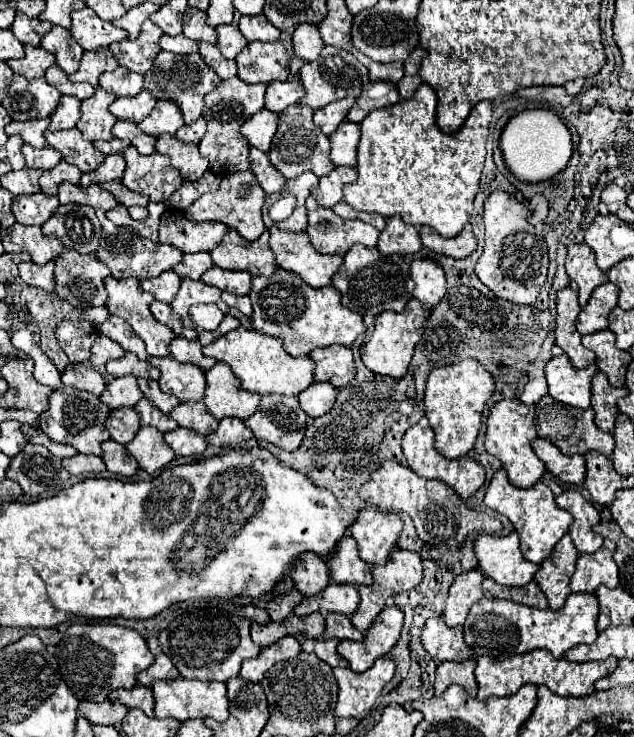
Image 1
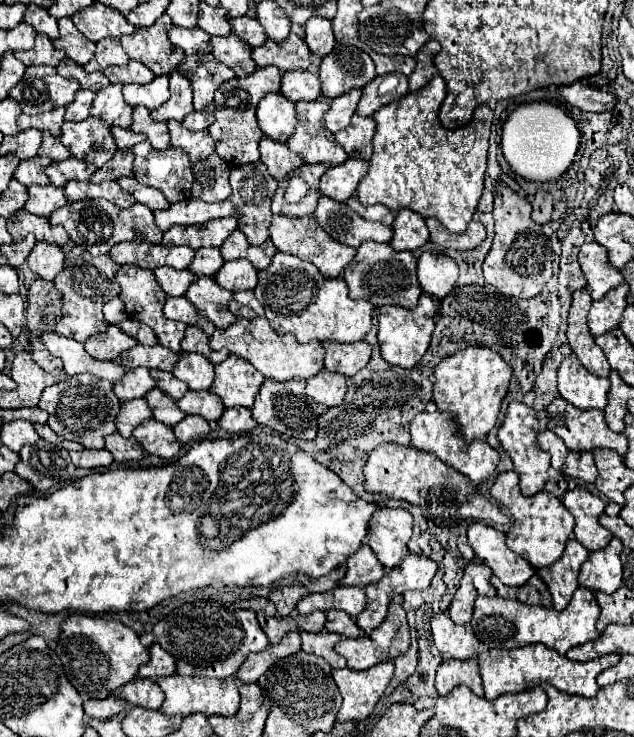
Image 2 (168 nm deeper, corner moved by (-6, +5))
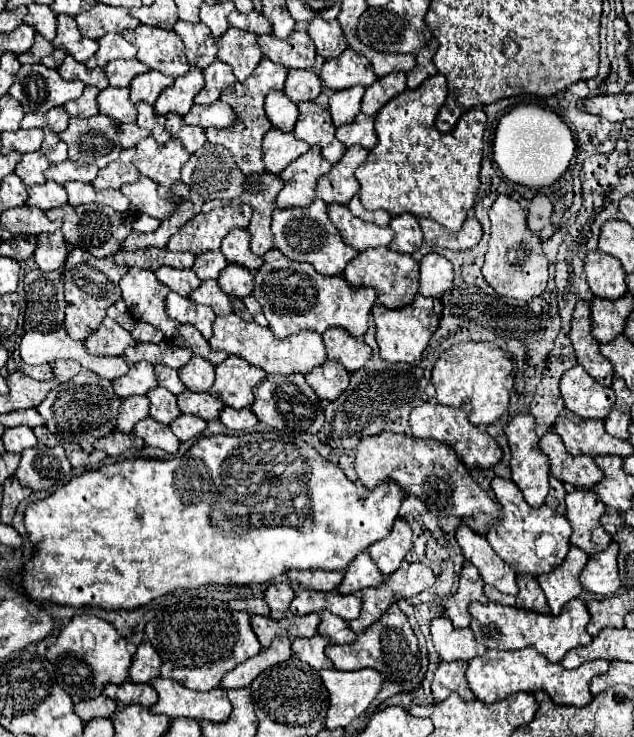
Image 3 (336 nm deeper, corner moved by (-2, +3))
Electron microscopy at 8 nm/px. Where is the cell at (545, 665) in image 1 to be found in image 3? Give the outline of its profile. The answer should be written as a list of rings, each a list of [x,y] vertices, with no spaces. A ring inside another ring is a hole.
[[[533,646],[521,648],[521,650],[509,650],[509,652],[499,652],[499,650],[487,650],[483,656],[477,656],[469,662],[467,668],[467,682],[473,694],[485,702],[493,704],[497,700],[505,700],[507,696],[515,692],[535,692],[535,690],[545,690],[555,704],[565,704],[565,706],[587,706],[593,700],[593,694],[589,690],[589,682],[593,676],[599,676],[609,670],[607,660],[591,660],[579,666],[577,670],[567,670],[561,664],[553,664],[543,654],[539,654]]]

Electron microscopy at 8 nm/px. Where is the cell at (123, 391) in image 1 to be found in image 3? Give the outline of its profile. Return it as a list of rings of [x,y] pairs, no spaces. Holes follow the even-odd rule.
[[[139,362],[129,368],[129,372],[117,380],[113,380],[113,390],[119,398],[129,398],[135,394],[147,394],[157,386],[153,366],[149,362]]]

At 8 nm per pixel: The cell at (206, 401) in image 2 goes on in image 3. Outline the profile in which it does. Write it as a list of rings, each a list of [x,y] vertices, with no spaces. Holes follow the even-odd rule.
[[[183,390],[179,396],[177,396],[177,404],[179,404],[179,410],[181,412],[187,412],[187,414],[193,414],[193,416],[199,416],[203,420],[213,420],[219,416],[219,412],[223,410],[223,402],[211,394],[197,394],[197,392],[191,392],[191,390]]]

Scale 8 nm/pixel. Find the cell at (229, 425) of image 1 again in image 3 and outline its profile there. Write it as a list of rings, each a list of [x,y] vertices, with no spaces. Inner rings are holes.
[[[229,406],[221,410],[219,420],[221,420],[227,428],[231,428],[231,430],[249,430],[249,428],[253,428],[253,426],[259,422],[249,408],[235,410],[235,408],[229,408]]]

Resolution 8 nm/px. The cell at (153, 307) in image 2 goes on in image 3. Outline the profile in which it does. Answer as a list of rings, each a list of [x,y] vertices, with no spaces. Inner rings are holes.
[[[129,268],[119,284],[131,316],[137,322],[147,322],[159,328],[167,340],[173,338],[179,322],[171,320],[165,312],[165,296],[169,294],[169,288],[163,286],[151,270],[143,268]]]

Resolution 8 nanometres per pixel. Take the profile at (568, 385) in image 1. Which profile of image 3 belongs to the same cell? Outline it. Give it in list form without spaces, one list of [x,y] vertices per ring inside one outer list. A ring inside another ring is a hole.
[[[579,364],[563,374],[561,396],[565,408],[581,418],[605,418],[615,402],[613,390],[595,382]]]

